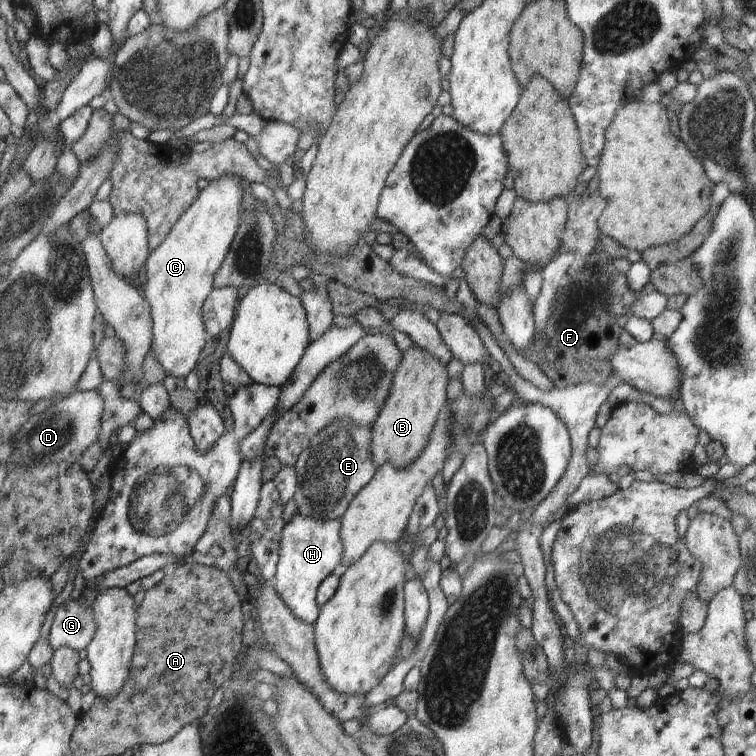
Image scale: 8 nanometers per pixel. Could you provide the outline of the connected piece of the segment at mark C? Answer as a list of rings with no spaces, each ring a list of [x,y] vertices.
[[[225,173],[222,176],[209,177],[208,186],[199,190],[192,206],[188,206],[188,210],[185,210],[172,226],[166,240],[156,250],[151,251],[145,262],[139,289],[152,314],[152,354],[165,374],[170,374],[176,379],[186,378],[195,369],[202,349],[206,346],[208,334],[202,322],[202,307],[204,300],[214,288],[214,276],[220,270],[232,240],[236,238],[243,213],[242,198],[244,189],[240,176]]]

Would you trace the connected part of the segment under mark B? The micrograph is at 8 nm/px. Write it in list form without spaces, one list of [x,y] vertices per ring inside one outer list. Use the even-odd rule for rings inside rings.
[[[413,345],[403,352],[400,366],[392,376],[388,398],[372,425],[371,454],[376,467],[390,462],[392,466],[404,468],[420,456],[424,446],[428,446],[432,426],[446,404],[449,381],[446,367],[422,346]]]

